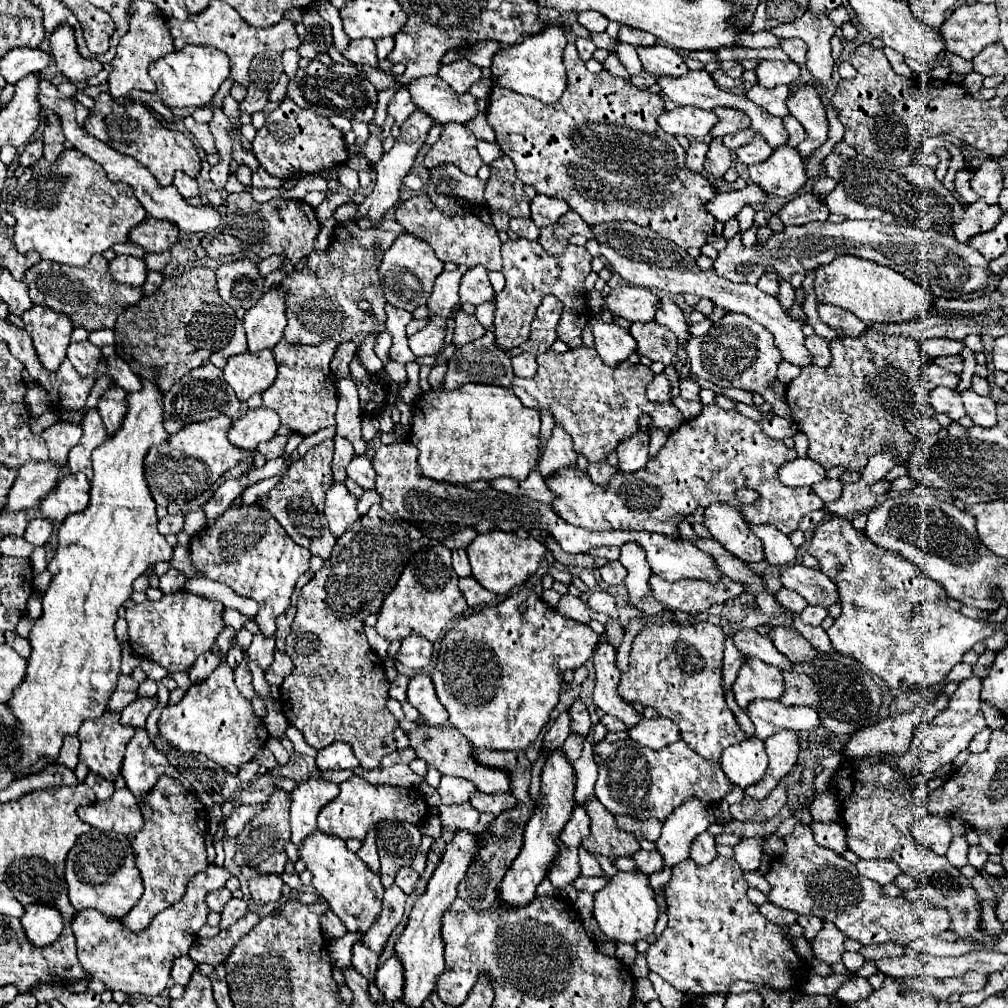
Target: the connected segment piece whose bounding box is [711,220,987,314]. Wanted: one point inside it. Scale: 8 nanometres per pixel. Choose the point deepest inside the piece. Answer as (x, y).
(955, 270)

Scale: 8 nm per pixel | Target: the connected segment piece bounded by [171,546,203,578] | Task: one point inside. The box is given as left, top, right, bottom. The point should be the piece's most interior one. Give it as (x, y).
(181, 560)

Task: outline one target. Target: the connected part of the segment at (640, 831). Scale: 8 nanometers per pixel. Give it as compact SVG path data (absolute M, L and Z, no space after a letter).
M617 816L617 826L629 834L633 834L637 840L645 838L649 842L655 842L661 834L661 820L639 820L631 816Z

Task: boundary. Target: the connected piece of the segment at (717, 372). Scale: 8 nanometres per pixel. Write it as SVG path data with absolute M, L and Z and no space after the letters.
M729 312L719 320L719 324L713 324L707 334L691 338L687 342L687 356L693 378L705 380L719 388L739 388L751 394L759 394L765 402L772 404L779 417L788 418L793 422L791 409L785 400L779 394L769 394L771 380L775 380L775 372L783 356L775 348L773 334L761 324L755 324L751 318L743 314Z

